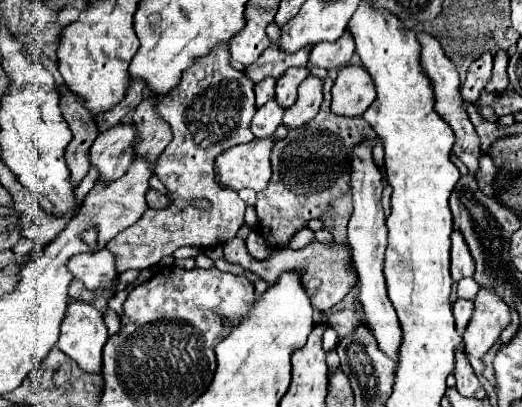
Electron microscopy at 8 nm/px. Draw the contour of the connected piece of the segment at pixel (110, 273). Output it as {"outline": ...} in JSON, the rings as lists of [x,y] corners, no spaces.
{"outline":[[[108,249],[76,255],[68,261],[68,269],[76,281],[84,283],[86,289],[100,289],[100,285],[108,285],[108,281],[118,277],[116,257],[112,257]]]}

